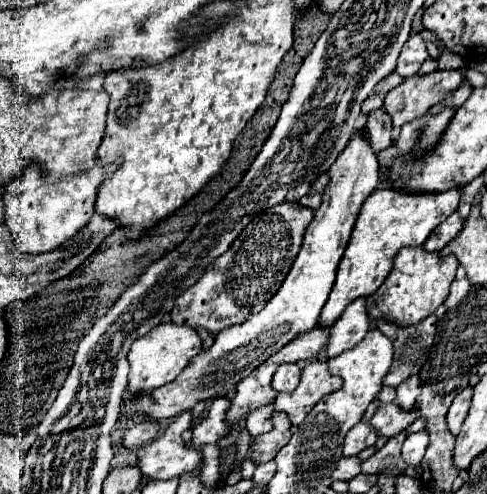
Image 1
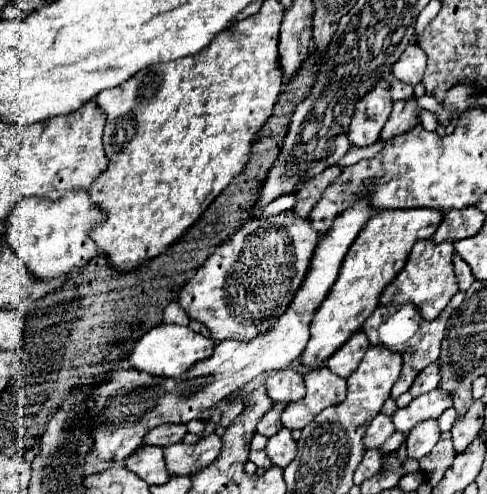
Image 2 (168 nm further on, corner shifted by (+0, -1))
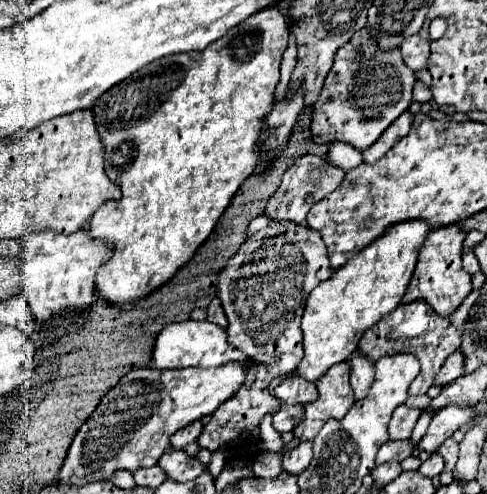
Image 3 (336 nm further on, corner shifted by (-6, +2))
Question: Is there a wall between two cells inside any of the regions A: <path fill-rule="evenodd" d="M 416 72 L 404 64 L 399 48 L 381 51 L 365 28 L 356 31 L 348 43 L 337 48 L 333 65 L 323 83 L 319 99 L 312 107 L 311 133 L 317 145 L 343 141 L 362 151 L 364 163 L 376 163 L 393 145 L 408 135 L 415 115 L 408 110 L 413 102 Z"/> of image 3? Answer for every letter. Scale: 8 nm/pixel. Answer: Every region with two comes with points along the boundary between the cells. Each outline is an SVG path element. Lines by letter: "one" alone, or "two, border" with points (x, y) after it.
A: two, border (407, 110), (404, 110), (362, 152)

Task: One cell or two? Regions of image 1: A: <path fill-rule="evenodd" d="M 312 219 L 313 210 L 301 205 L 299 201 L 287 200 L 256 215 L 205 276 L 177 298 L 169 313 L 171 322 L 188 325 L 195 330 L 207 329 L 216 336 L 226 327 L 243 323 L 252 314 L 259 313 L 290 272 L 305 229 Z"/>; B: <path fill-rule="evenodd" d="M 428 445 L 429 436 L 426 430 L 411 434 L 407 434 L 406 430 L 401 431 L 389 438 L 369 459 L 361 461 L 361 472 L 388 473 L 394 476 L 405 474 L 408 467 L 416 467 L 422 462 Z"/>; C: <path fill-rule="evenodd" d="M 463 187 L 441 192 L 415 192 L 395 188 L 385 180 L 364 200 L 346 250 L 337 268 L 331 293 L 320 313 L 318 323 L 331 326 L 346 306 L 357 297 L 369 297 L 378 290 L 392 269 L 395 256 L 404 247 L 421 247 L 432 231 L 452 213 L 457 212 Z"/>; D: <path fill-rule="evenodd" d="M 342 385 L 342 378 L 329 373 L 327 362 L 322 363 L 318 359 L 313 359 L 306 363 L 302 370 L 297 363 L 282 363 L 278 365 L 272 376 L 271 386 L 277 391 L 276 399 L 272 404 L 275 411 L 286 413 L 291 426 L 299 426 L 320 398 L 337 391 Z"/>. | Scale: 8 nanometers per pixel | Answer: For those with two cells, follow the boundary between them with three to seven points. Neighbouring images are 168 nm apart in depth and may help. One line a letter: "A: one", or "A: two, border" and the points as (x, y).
A: one
B: two, border (407, 434), (400, 447), (401, 459), (407, 467)
C: one
D: two, border (301, 370), (298, 383), (291, 391), (277, 392)

